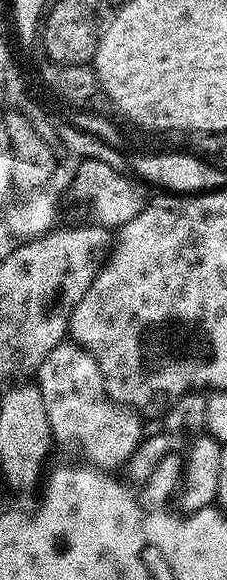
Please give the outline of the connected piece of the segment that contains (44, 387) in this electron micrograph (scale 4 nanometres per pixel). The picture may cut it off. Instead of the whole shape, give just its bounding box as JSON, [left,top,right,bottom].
[35,340,142,472]

